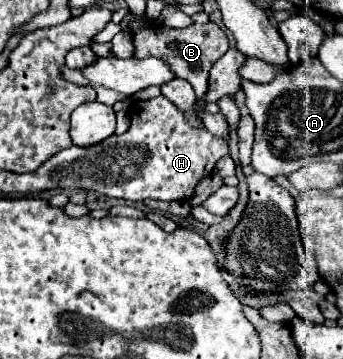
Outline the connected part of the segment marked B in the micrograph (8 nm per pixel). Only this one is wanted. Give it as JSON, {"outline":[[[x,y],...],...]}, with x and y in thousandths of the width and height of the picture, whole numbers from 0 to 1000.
{"outline":[[[618,56],[601,67],[560,67],[554,78],[531,78],[531,84],[431,61],[426,84],[391,95],[391,128],[397,128],[397,150],[391,150],[397,162],[455,156],[478,167],[519,217],[536,217],[560,234],[577,279],[589,279],[606,256],[612,184],[665,139],[665,106],[647,89],[647,78]]]}

